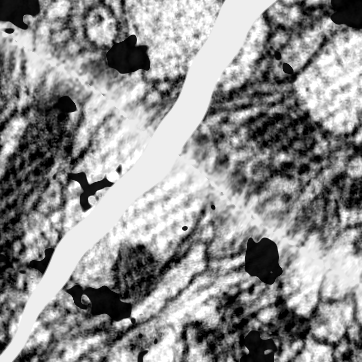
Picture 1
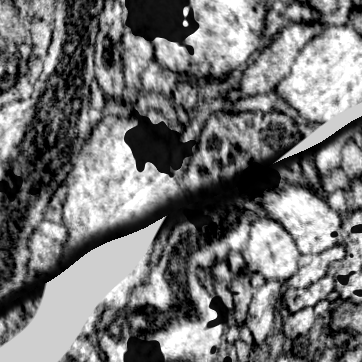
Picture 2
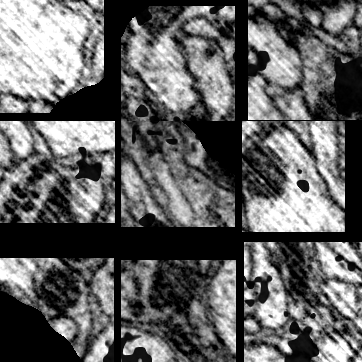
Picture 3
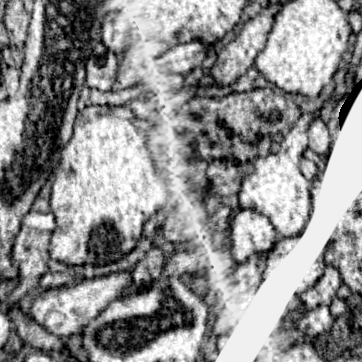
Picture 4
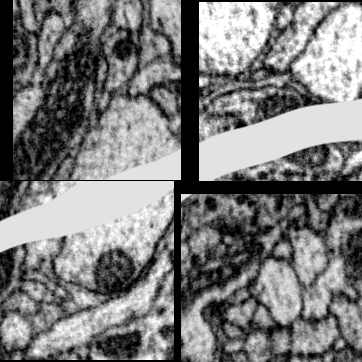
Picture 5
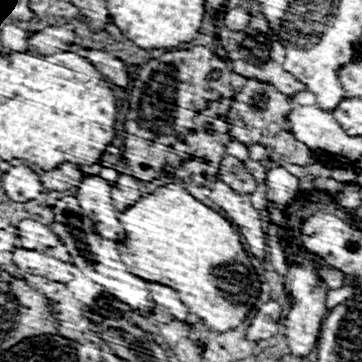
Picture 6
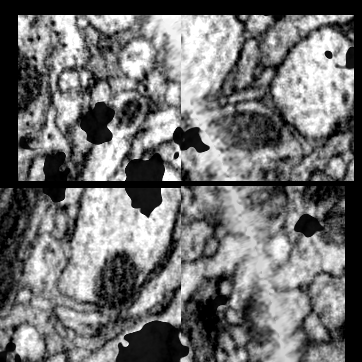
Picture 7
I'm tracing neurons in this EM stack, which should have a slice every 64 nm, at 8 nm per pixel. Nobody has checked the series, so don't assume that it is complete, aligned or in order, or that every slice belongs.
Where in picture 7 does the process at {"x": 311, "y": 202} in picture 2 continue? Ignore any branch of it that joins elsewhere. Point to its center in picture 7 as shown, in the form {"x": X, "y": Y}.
{"x": 281, "y": 249}

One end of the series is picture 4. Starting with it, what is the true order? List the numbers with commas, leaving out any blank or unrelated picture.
4, 2, 5, 1, 7, 6, 3

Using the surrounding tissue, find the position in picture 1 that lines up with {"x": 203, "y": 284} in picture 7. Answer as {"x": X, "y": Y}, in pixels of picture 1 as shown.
{"x": 237, "y": 283}

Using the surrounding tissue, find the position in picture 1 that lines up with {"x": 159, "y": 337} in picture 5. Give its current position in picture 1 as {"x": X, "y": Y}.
{"x": 179, "y": 334}

